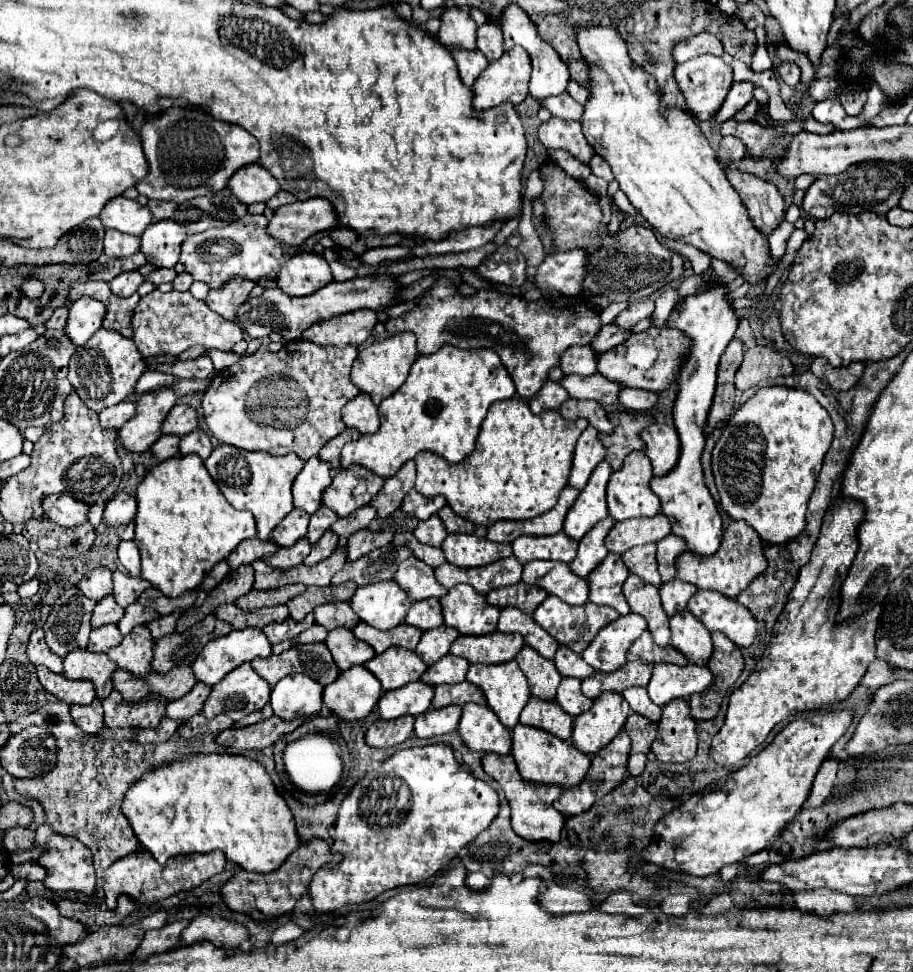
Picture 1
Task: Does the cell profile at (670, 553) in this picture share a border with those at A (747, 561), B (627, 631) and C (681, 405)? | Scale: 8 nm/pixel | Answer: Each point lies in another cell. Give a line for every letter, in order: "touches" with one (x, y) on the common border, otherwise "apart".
A: touches (675, 563)
B: apart
C: touches (681, 537)

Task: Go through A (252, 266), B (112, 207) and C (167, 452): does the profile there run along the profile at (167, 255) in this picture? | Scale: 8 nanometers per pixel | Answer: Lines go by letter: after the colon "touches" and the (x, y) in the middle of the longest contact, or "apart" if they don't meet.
A: touches (182, 247)
B: touches (147, 227)
C: apart

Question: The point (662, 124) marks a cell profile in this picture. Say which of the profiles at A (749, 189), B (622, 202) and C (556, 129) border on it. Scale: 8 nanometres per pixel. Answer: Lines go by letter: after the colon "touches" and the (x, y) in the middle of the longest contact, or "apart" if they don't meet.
A: touches (743, 203)
B: touches (630, 202)
C: touches (587, 139)

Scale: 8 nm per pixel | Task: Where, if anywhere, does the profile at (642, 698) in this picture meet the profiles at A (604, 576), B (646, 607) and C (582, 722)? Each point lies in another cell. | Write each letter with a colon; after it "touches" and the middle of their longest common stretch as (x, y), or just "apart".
A: apart
B: apart
C: touches (627, 702)

